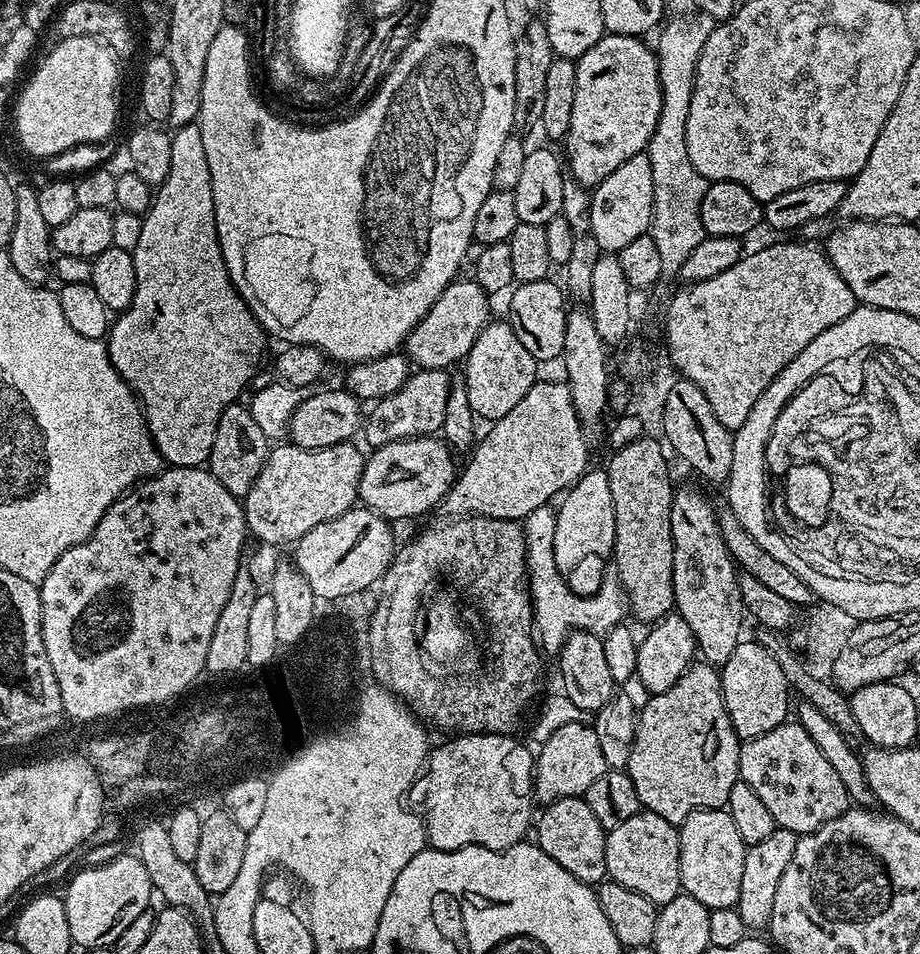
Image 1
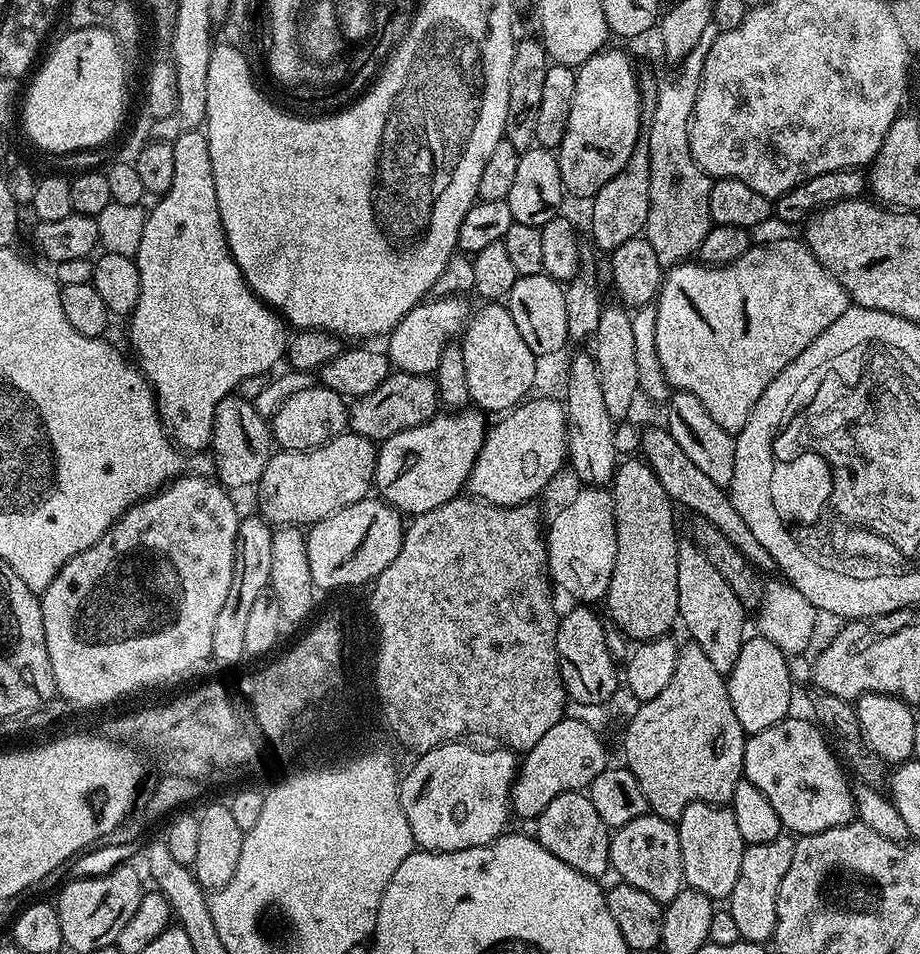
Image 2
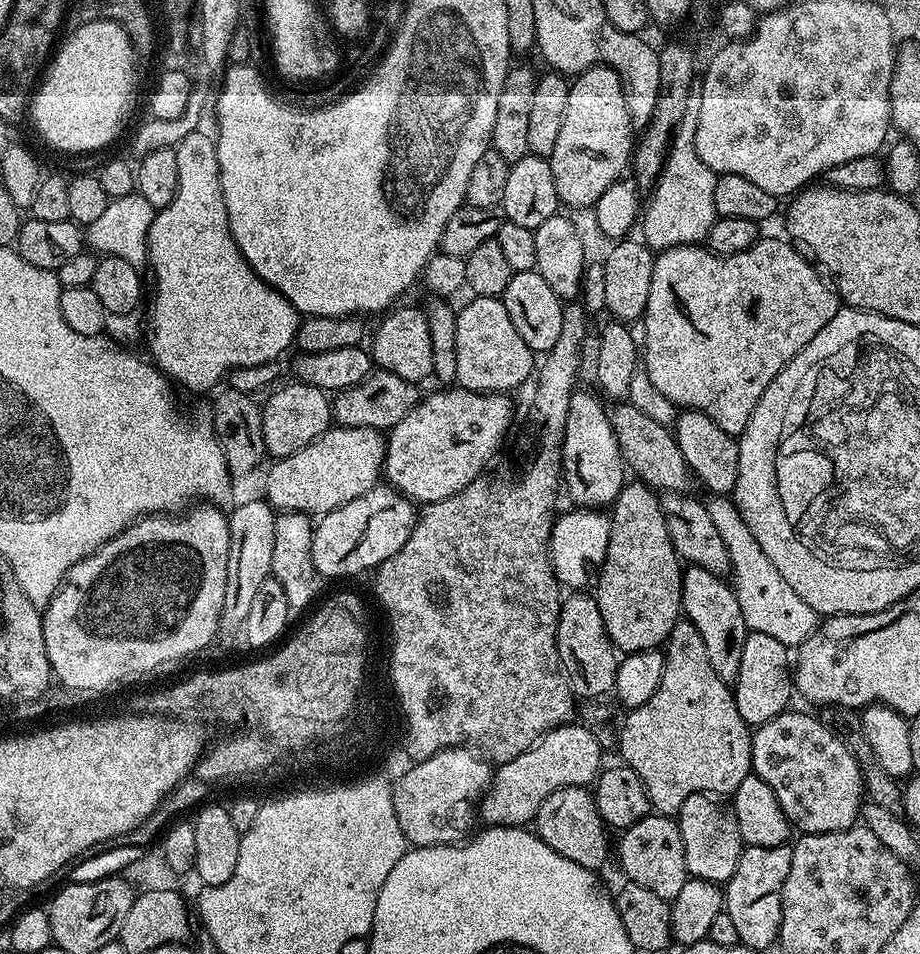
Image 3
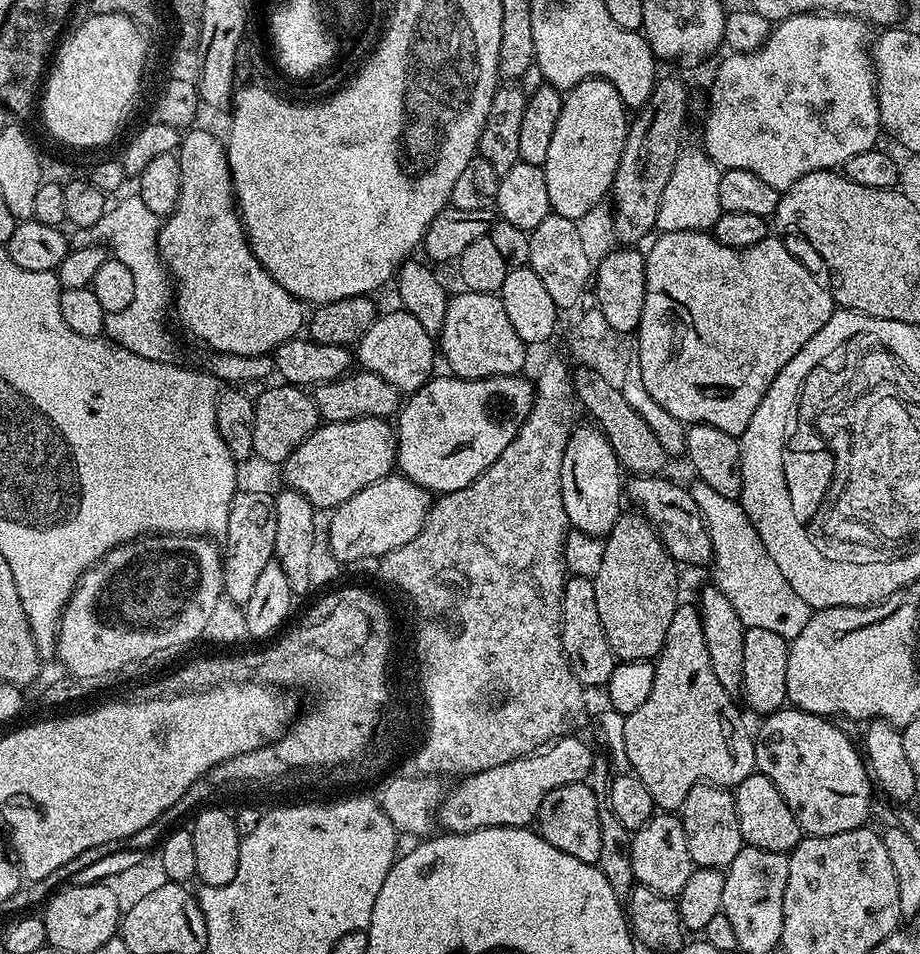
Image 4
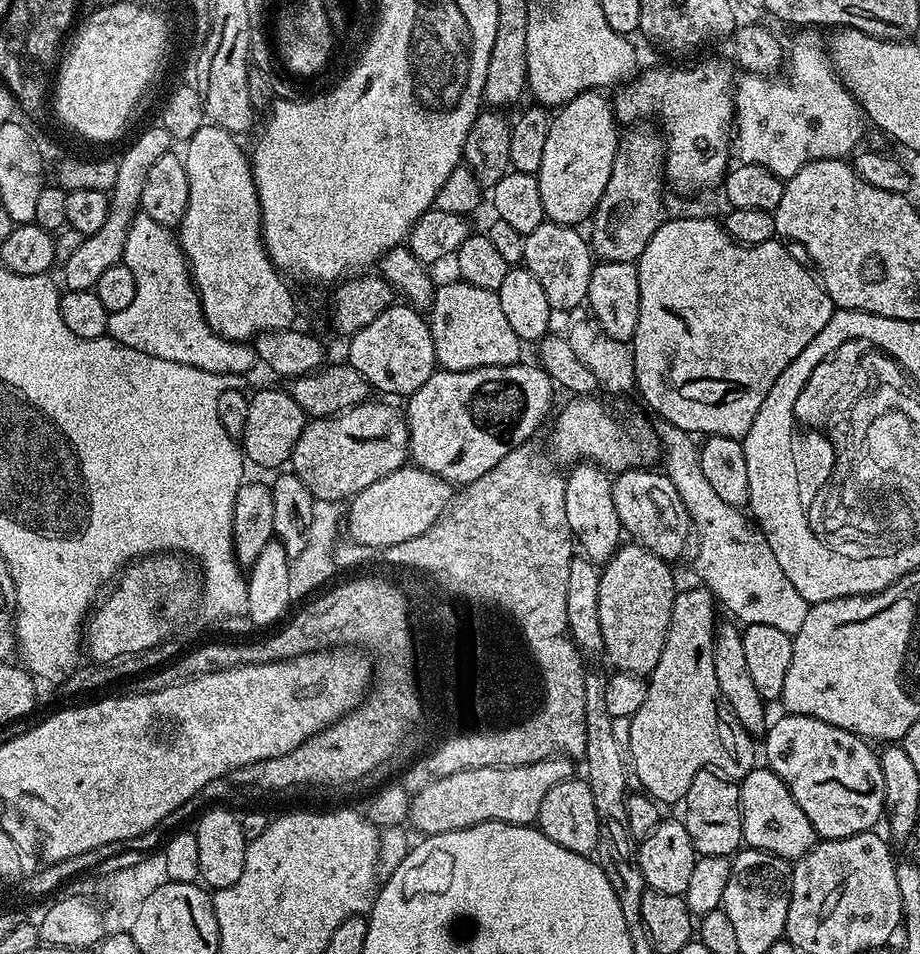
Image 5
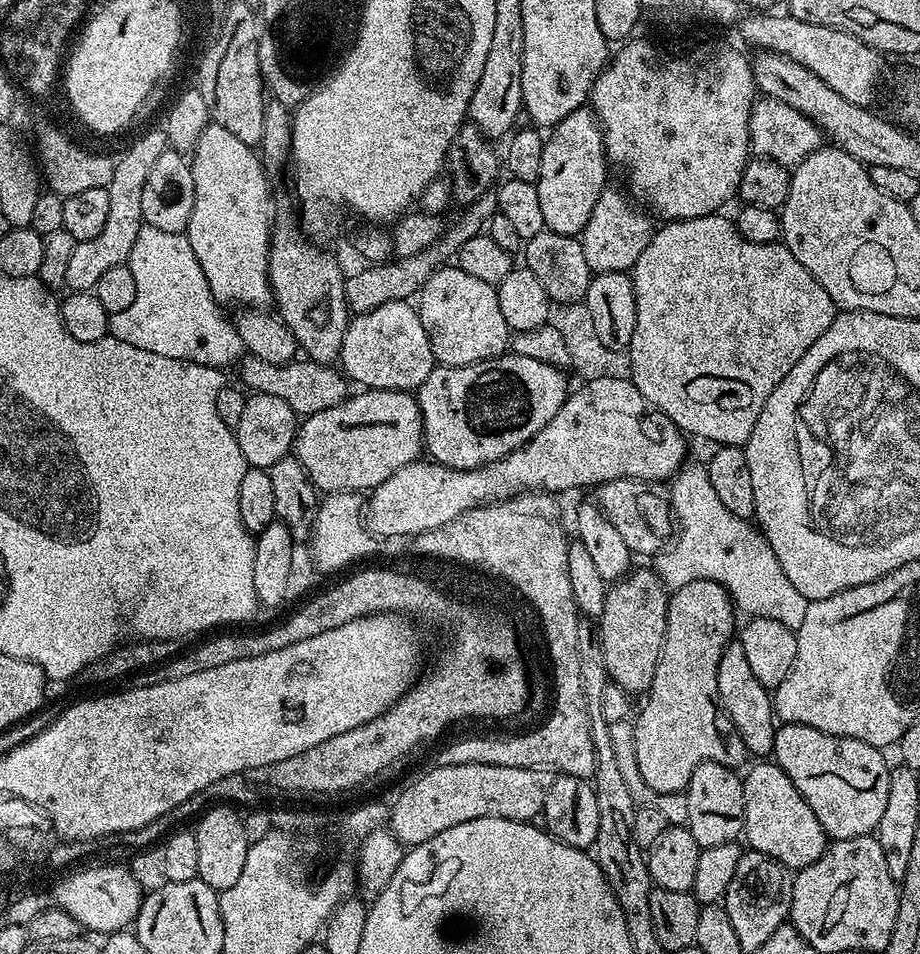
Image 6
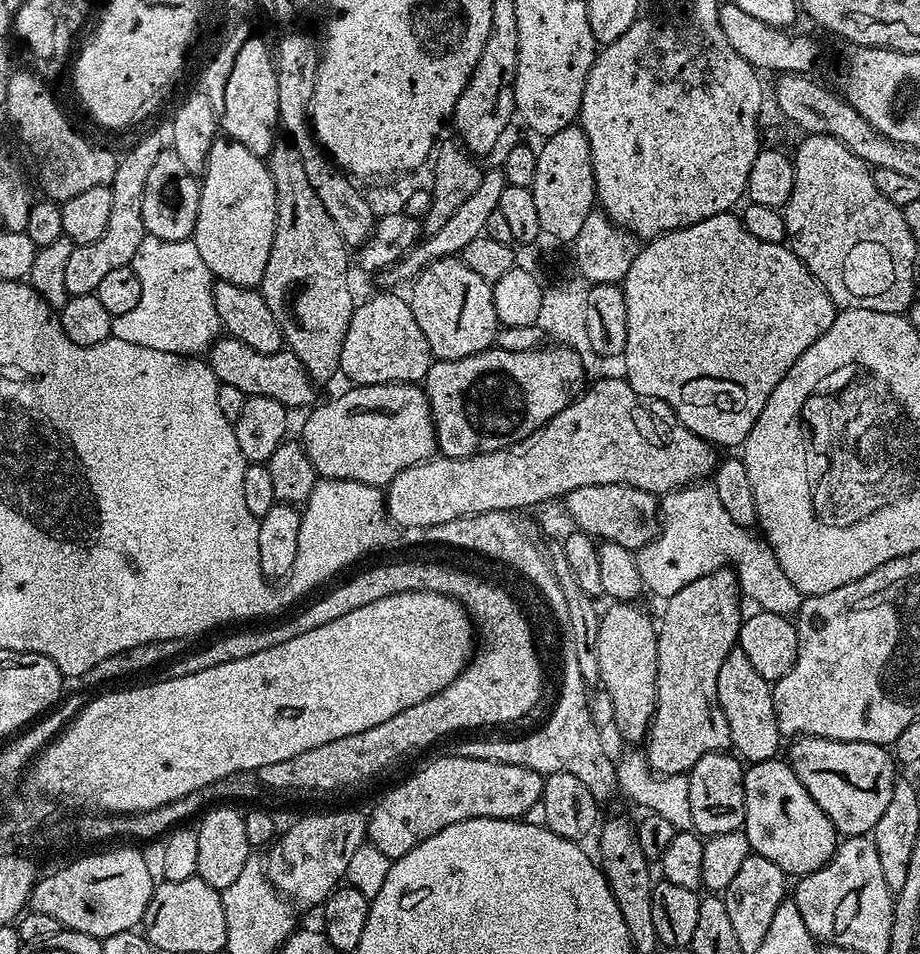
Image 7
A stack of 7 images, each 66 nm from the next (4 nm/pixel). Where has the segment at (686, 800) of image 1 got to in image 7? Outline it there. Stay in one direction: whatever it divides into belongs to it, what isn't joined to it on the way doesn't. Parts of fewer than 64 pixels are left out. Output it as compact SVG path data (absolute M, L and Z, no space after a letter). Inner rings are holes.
M725 566L706 574L702 578L698 578L694 582L690 582L690 586L682 586L682 590L678 590L678 594L667 597L664 608L664 625L659 625L656 641L658 642L658 678L656 679L656 712L652 715L652 724L648 727L646 737L646 757L651 771L656 774L666 776L676 773L687 773L689 768L694 766L694 762L698 762L698 758L702 754L710 754L711 752L722 752L732 748L732 739L730 738L730 726L726 722L726 714L722 714L722 706L718 702L718 670L722 670L722 662L726 662L726 654L730 654L732 648L737 647L740 639L740 625L742 623L742 615L740 616L740 600L742 601L742 593L740 591L740 583L736 580L736 573L731 567Z

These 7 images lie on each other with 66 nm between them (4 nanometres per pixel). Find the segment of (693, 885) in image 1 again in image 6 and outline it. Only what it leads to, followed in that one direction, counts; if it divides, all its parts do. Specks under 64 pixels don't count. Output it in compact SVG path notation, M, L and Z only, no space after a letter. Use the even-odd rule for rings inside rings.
M702 762L686 789L689 804L687 827L701 848L731 844L744 830L744 782L741 773L718 762Z

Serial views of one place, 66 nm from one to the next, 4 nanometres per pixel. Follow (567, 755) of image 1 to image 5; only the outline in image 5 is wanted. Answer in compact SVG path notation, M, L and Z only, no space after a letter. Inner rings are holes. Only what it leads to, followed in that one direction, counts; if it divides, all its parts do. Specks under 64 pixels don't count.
M559 755L517 768L464 768L458 774L429 779L411 797L410 824L424 836L462 830L488 820L503 824L535 825L538 810L542 810L542 798L546 798L546 793L558 786L558 782L573 775L572 764L569 757Z

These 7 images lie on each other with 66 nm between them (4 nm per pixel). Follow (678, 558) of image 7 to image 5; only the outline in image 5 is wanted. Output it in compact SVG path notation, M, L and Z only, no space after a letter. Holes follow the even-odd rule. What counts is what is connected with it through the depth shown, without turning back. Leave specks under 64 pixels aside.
M657 419L654 427L656 433L660 435L663 455L672 456L666 465L668 477L674 482L674 490L678 490L678 496L686 506L688 517L692 519L695 539L696 536L700 539L696 544L696 576L700 579L697 581L716 597L723 611L725 608L730 615L737 616L732 618L741 625L774 626L777 630L782 630L782 634L796 636L798 630L802 630L802 622L810 606L806 598L802 598L802 594L794 590L790 578L782 574L782 566L778 566L774 559L774 550L770 550L770 542L766 542L760 529L741 509L730 506L730 502L722 502L722 498L718 498L718 493L710 487L710 481L702 475L702 466L697 455L698 444L697 441L692 441L695 440L693 433L662 419Z

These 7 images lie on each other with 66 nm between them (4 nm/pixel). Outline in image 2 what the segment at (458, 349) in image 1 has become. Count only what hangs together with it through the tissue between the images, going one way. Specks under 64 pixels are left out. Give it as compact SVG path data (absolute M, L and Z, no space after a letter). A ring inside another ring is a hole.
M440 296L437 300L432 299L428 298L414 305L402 320L392 328L392 331L387 333L386 355L393 369L419 376L432 376L438 366L438 358L442 356L442 350L446 350L446 346L453 343L463 333L470 319L470 307L468 308L467 302L460 296Z

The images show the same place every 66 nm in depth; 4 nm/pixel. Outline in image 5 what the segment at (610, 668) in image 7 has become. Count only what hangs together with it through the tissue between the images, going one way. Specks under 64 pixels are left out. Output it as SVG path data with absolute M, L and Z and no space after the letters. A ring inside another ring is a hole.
M635 542L621 543L620 549L603 565L598 582L598 622L602 626L603 655L608 656L615 671L647 677L658 666L666 646L670 614L678 591L672 568L669 561Z

